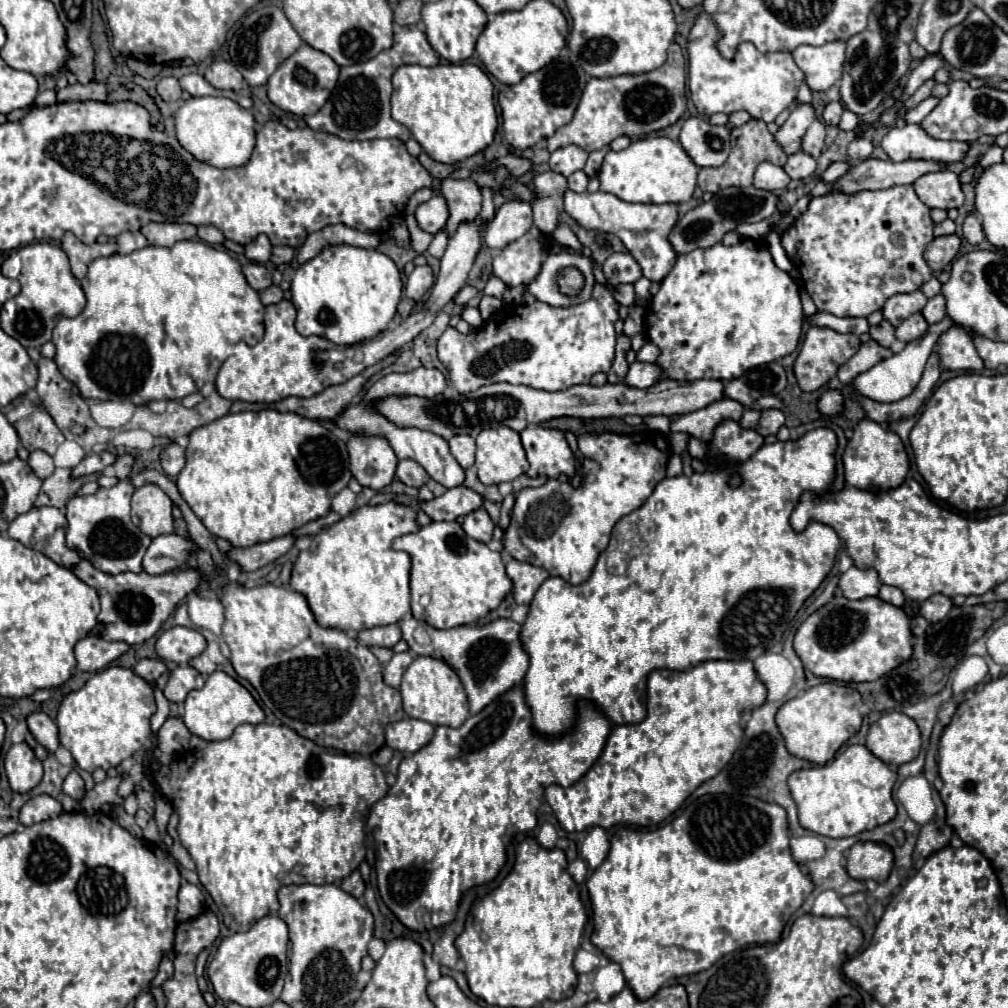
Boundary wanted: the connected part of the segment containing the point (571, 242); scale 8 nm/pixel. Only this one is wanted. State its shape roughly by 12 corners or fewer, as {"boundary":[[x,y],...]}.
{"boundary":[[564,224],[558,226],[554,238],[558,244],[582,254],[576,234]]}

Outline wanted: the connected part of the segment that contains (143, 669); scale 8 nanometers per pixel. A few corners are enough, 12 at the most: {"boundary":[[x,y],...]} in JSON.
{"boundary":[[142,658],[134,672],[154,684],[164,672],[162,660]]}

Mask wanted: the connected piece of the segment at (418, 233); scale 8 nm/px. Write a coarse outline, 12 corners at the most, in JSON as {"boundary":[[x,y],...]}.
{"boundary":[[414,213],[406,216],[412,232],[412,248],[418,254],[428,249],[434,235],[417,225]]}

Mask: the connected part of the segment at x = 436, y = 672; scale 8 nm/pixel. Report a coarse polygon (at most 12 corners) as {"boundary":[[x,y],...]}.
{"boundary":[[418,656],[402,676],[410,718],[458,728],[470,716],[458,674]]}

